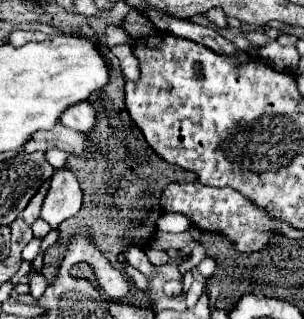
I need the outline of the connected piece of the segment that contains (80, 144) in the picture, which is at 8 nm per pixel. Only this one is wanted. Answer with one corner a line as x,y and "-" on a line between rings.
58,122
52,130
38,130
36,134
32,134
32,138
24,144
24,150
46,152
48,148
60,148
68,154
82,154
84,150
88,150
88,146
90,146
90,140
84,134
76,130
68,130

